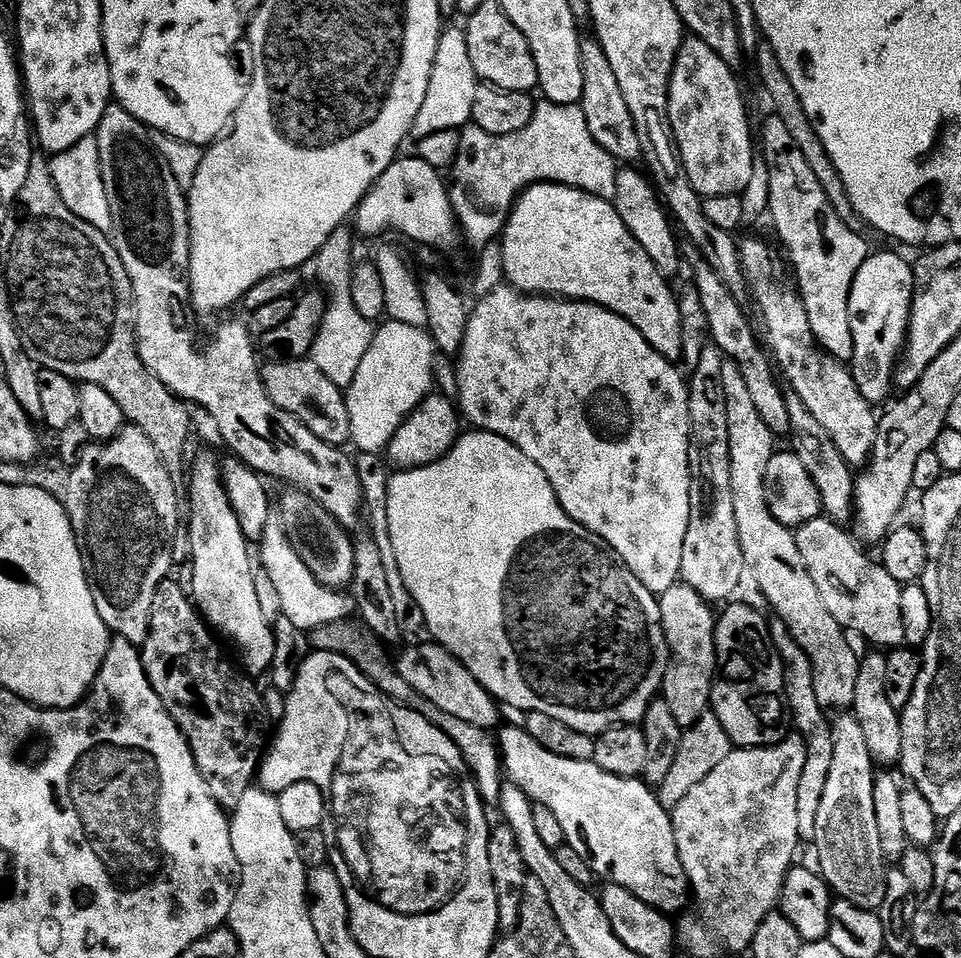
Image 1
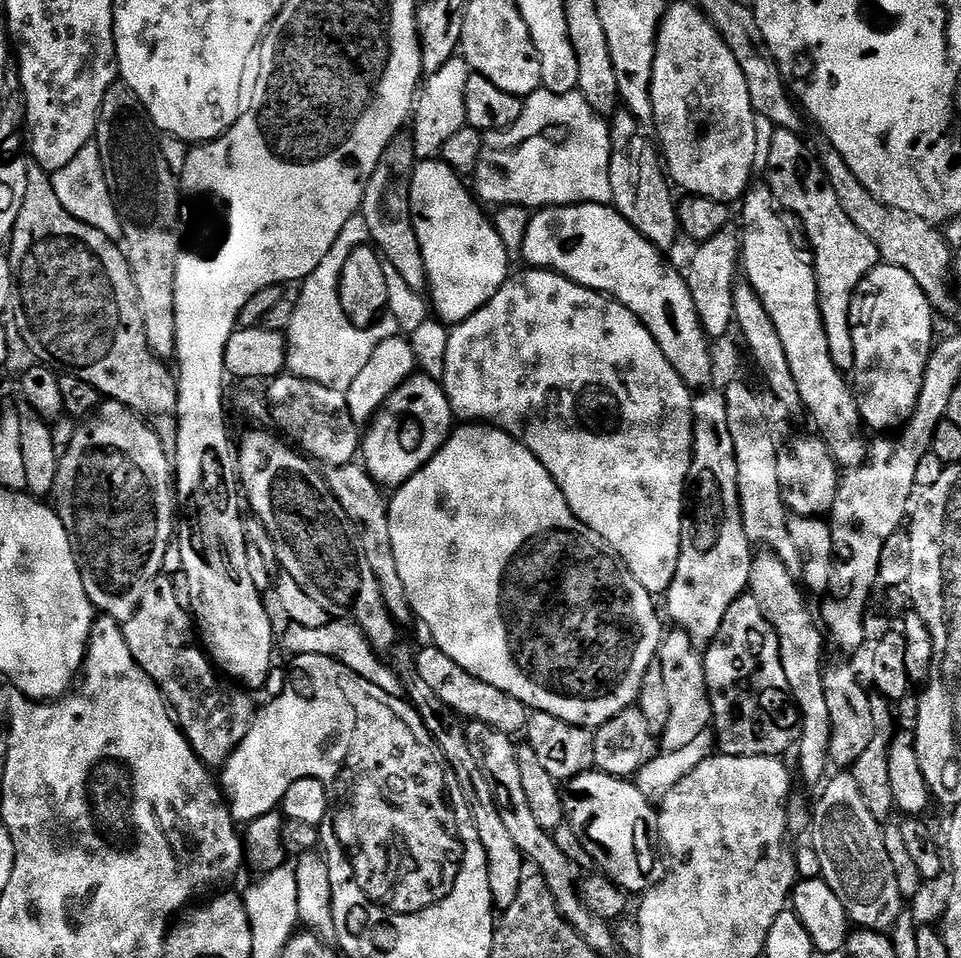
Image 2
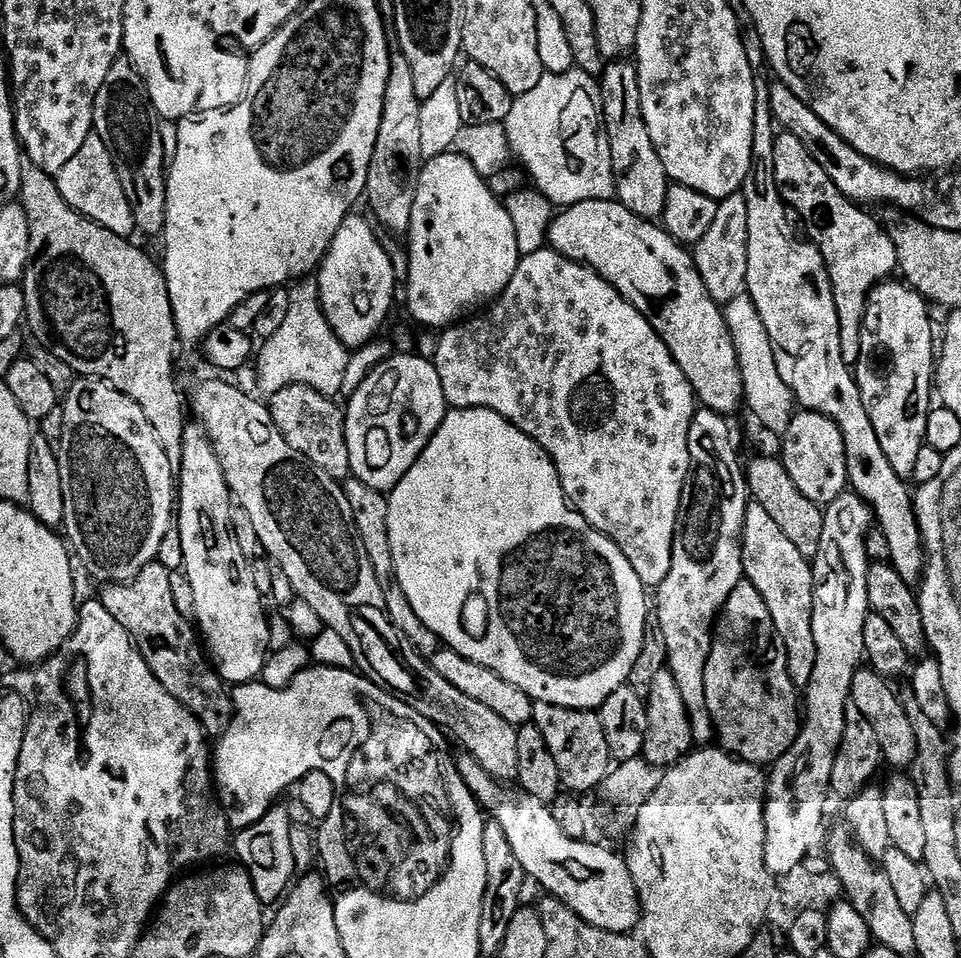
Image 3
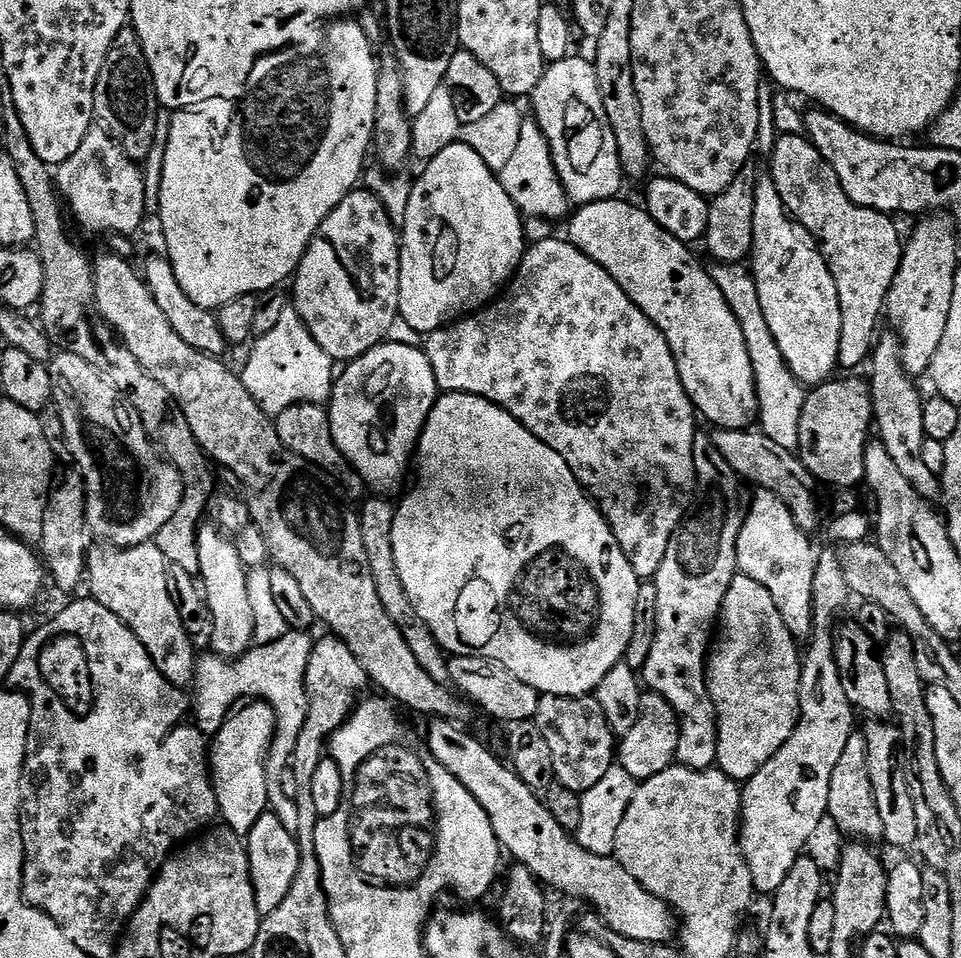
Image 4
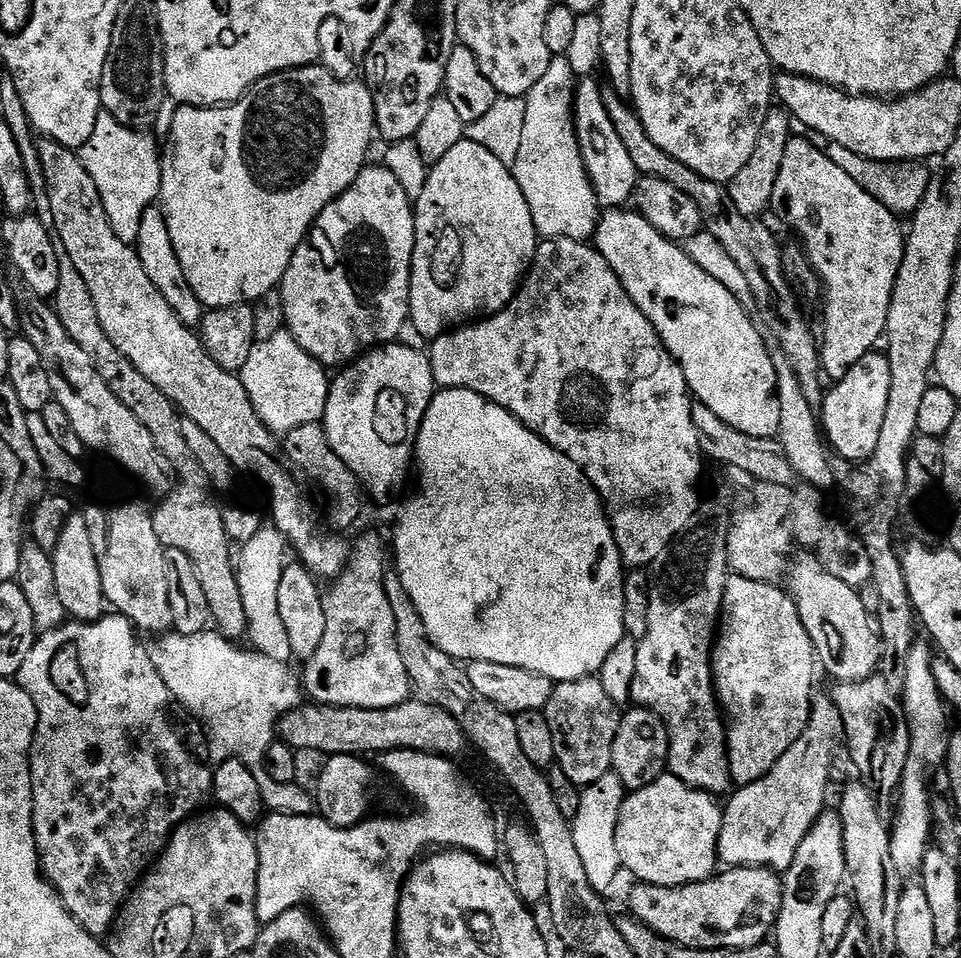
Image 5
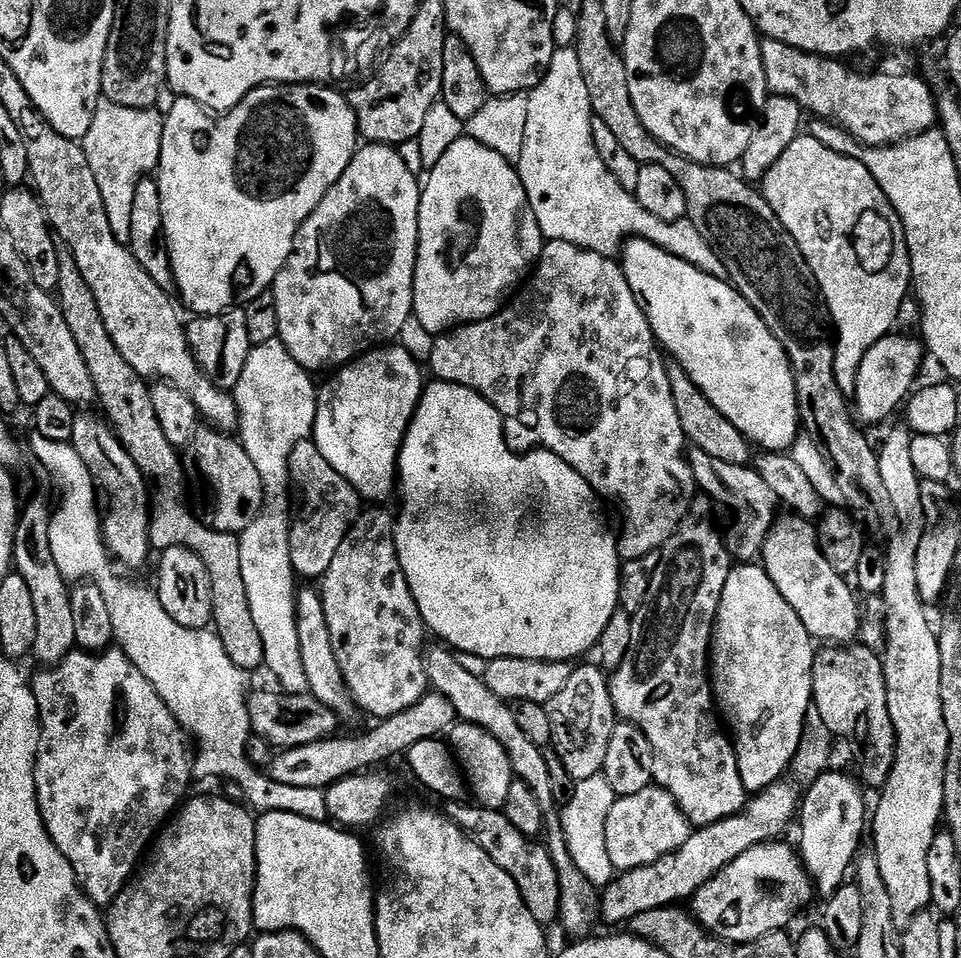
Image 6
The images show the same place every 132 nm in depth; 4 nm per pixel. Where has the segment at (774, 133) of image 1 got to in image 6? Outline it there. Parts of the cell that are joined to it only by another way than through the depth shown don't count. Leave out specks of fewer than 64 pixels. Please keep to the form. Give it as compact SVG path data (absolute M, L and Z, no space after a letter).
M801 134L794 142L790 142L790 150L786 150L786 154L782 154L782 158L778 158L778 162L774 162L774 166L770 166L770 170L764 175L762 181L762 194L766 198L770 210L774 210L774 214L782 222L782 226L786 226L786 230L792 235L794 242L798 242L798 250L802 250L806 262L822 290L824 301L827 302L832 315L835 335L838 337L836 357L834 358L838 386L845 394L855 393L858 370L862 366L864 355L870 350L870 346L874 346L874 342L878 342L895 329L892 327L895 326L896 319L900 316L900 307L903 306L904 299L910 296L910 289L913 287L912 259L908 257L908 243L902 222L898 218L894 206L890 206L890 198L886 198L886 194L882 194L882 186L878 186L878 182L874 182L874 174L870 174L870 170L866 170L866 166L862 166L860 160L842 154L834 154L834 150L830 150L830 146L822 146L822 142L818 142L818 138L807 134Z

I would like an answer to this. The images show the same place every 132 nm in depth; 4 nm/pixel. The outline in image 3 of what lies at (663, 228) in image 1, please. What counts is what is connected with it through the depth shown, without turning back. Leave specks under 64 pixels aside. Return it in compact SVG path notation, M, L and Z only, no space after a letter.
M628 58L605 63L598 83L604 107L604 128L610 142L612 173L616 179L615 199L636 216L659 221L664 215L670 181L666 166L662 166L662 158L658 158L658 150L654 150L654 142L650 142L650 130L646 130L646 122L642 118L642 94L638 90L635 63Z

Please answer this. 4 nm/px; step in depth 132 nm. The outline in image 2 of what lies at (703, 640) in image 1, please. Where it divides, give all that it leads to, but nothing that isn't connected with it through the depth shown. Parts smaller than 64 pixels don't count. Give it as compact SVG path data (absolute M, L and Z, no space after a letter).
M672 630L660 641L658 661L662 668L662 677L669 699L669 721L665 732L659 737L663 751L680 750L689 742L694 742L698 734L709 731L712 719L712 703L708 697L706 674L704 673L704 657L701 649L692 643L688 635L679 630Z

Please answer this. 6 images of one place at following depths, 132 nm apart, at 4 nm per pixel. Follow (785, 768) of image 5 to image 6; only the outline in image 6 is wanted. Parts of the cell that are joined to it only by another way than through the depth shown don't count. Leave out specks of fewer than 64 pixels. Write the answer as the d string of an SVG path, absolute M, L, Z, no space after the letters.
M789 782L772 784L766 790L755 793L744 805L744 809L722 822L714 822L705 828L697 828L679 850L663 856L658 863L645 868L635 868L621 872L600 898L599 915L608 924L630 922L637 914L646 914L646 910L667 908L691 901L696 892L710 878L717 876L734 858L746 854L759 844L776 842L788 828L788 823L795 821L802 803L801 789L796 789Z

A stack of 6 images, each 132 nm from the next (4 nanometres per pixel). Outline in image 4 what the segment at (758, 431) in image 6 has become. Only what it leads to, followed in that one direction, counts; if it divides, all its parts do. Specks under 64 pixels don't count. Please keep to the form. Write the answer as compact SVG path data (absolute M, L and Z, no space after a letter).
M624 198L577 207L567 224L566 236L571 244L605 268L614 282L618 282L625 294L650 318L650 322L658 326L670 350L676 355L682 386L697 413L703 419L705 416L710 423L717 424L715 427L720 430L751 429L758 420L760 398L756 393L756 374L750 350L746 348L746 338L742 334L742 326L738 326L738 318L730 310L726 298L722 298L722 290L718 290L713 282L711 271L692 257L693 249L664 232L643 207L631 208Z

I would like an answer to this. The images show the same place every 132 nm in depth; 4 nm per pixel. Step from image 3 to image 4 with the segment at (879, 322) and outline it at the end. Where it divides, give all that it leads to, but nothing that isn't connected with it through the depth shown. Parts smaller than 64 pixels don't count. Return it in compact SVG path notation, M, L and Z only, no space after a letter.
M895 334L887 335L881 335L875 341L870 353L870 365L872 364L870 391L878 439L884 443L890 458L894 458L898 470L902 470L906 482L914 486L918 495L925 498L939 497L942 489L937 473L930 471L926 466L926 461L922 459L922 446L926 439L922 426L925 397L920 396L919 390L916 389L917 381L908 375L908 371L904 369L904 363L900 360L902 351L900 339Z

